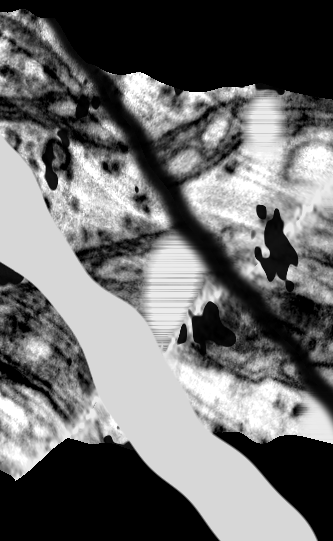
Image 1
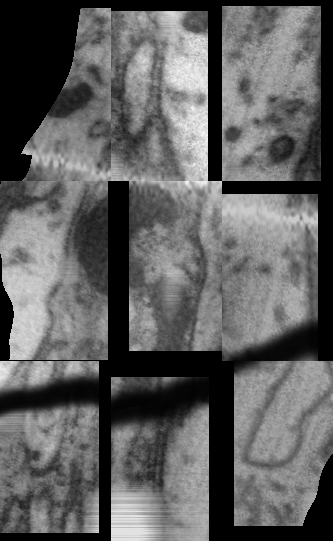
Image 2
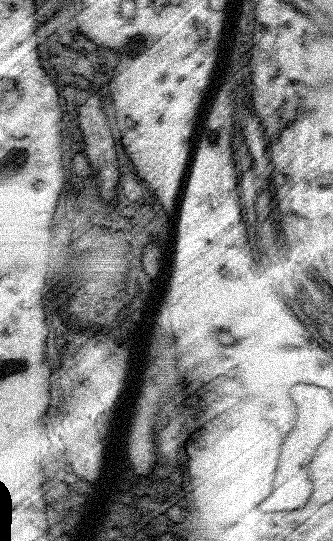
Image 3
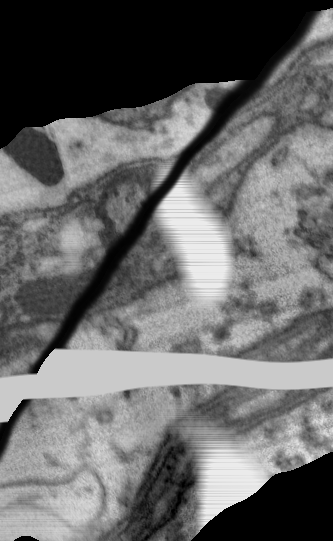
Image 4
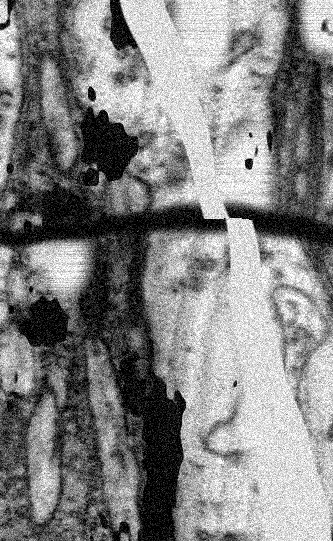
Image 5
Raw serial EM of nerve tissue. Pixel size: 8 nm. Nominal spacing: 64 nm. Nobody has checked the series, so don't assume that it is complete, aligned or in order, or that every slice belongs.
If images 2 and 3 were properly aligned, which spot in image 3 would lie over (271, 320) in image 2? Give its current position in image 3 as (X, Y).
(217, 279)

